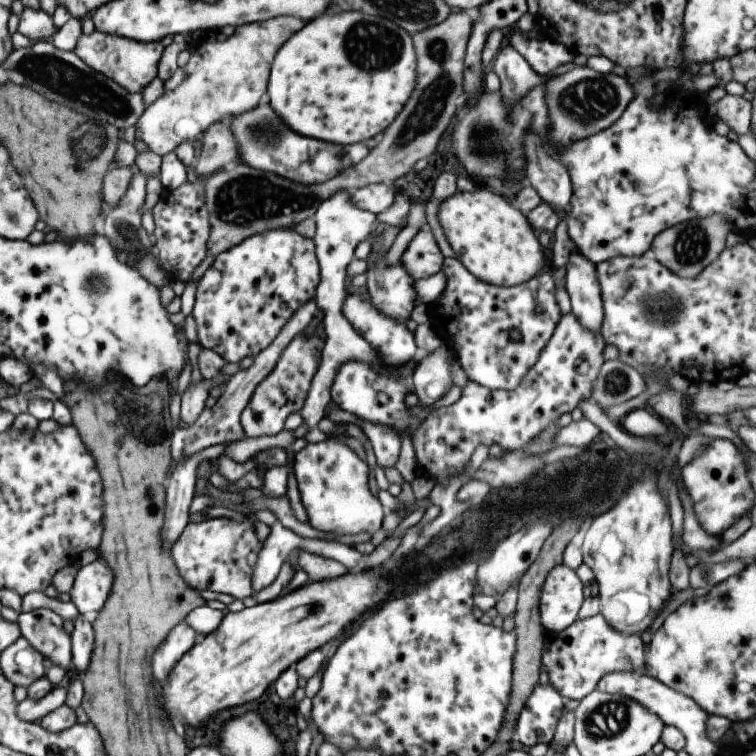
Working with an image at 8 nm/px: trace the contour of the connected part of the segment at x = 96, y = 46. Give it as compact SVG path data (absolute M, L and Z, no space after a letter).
M93 30L90 34L81 34L75 42L73 52L89 68L105 75L107 80L115 82L129 94L142 94L143 89L153 82L157 76L157 62L163 52L164 46L157 42L137 42L121 36L101 34Z

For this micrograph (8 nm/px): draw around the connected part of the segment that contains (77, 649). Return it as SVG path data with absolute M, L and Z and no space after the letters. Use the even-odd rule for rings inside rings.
M81 615L73 620L70 635L70 656L72 668L77 672L85 672L92 651L94 632L90 622L83 620Z

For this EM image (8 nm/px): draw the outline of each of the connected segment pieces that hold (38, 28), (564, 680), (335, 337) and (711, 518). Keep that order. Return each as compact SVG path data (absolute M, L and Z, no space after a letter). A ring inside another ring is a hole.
M24 7L18 17L16 31L25 36L30 43L42 38L49 39L58 30L54 26L51 16L47 15L41 8L33 10Z
M601 615L575 619L559 632L544 631L542 642L541 665L545 666L549 686L565 700L572 698L580 701L596 688L602 676L612 672L640 670L645 675L645 652L639 636L621 636L613 632Z
M337 190L337 194L331 194L329 198L318 203L317 210L314 211L312 217L315 222L315 234L312 241L320 276L315 289L314 301L317 310L321 310L322 313L325 338L317 370L311 379L307 396L305 396L305 404L298 412L302 423L307 428L305 434L315 428L317 422L323 418L325 408L329 404L329 384L333 380L333 374L337 372L337 368L343 362L361 360L361 362L369 362L371 368L377 366L377 362L373 360L373 350L369 346L365 346L365 342L361 342L361 336L353 332L353 328L341 314L341 304L347 296L344 286L345 268L354 257L353 250L357 244L369 238L369 234L373 232L377 222L375 214L357 208L353 204L353 198L349 198L349 196L351 196L351 190Z
M713 439L701 454L693 456L680 471L680 485L689 497L699 526L718 537L753 508L753 490L745 474L745 458L728 439Z

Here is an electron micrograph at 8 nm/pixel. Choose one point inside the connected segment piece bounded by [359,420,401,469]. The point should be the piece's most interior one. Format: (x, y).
(385, 442)

